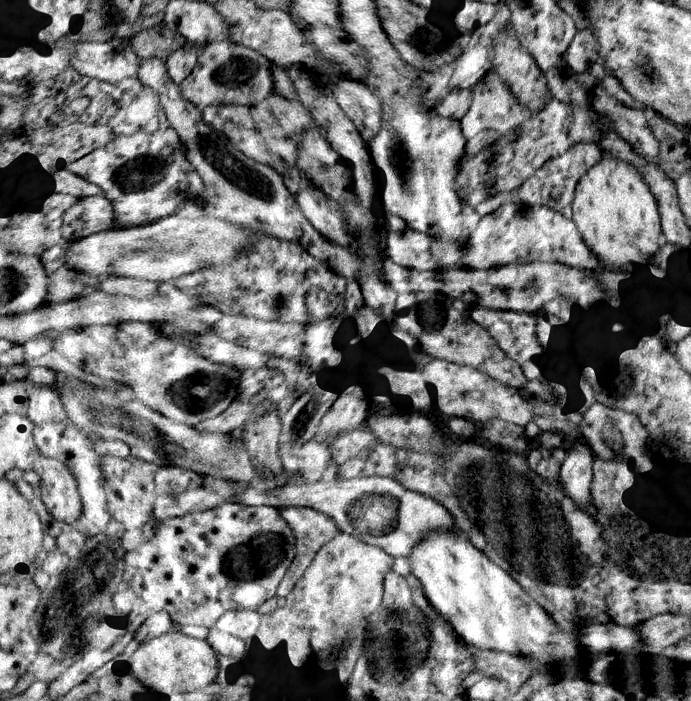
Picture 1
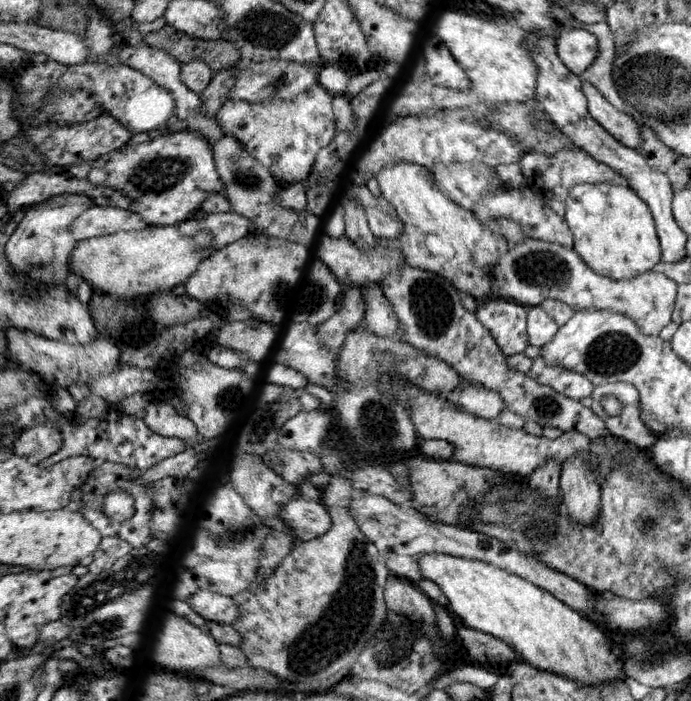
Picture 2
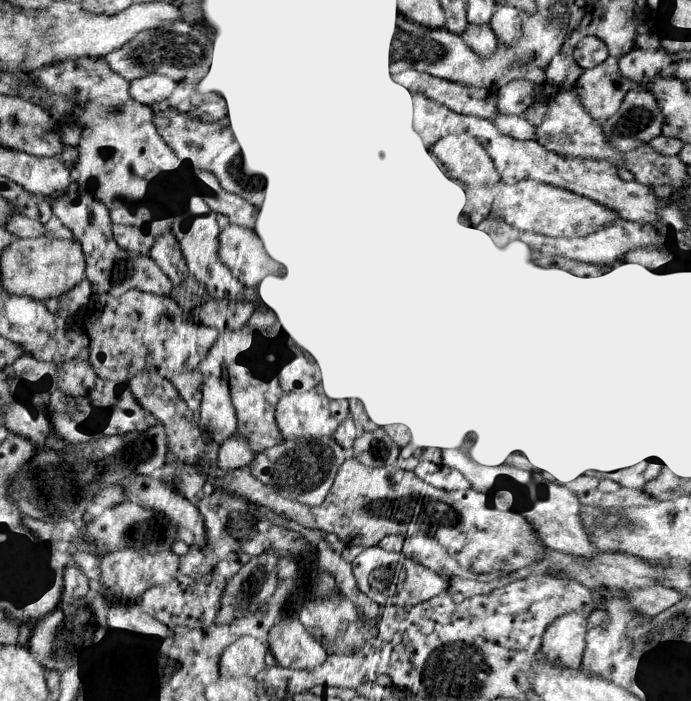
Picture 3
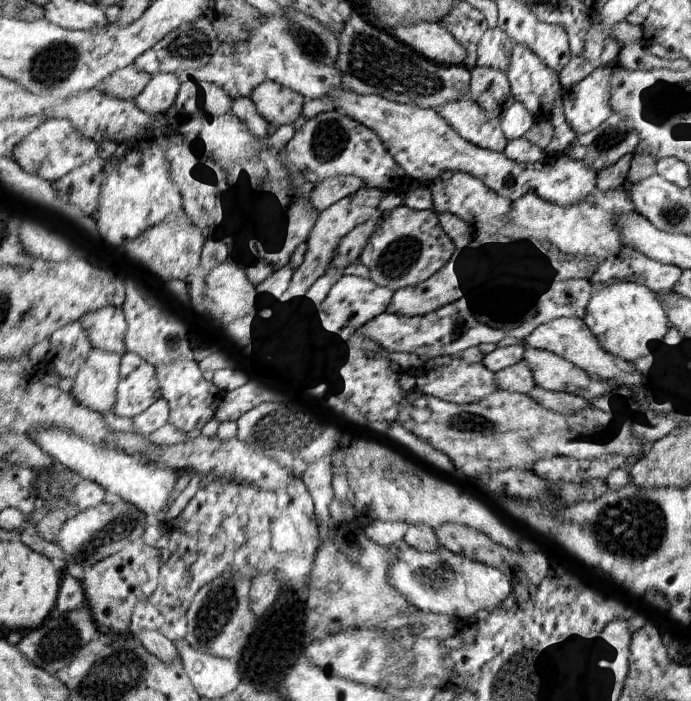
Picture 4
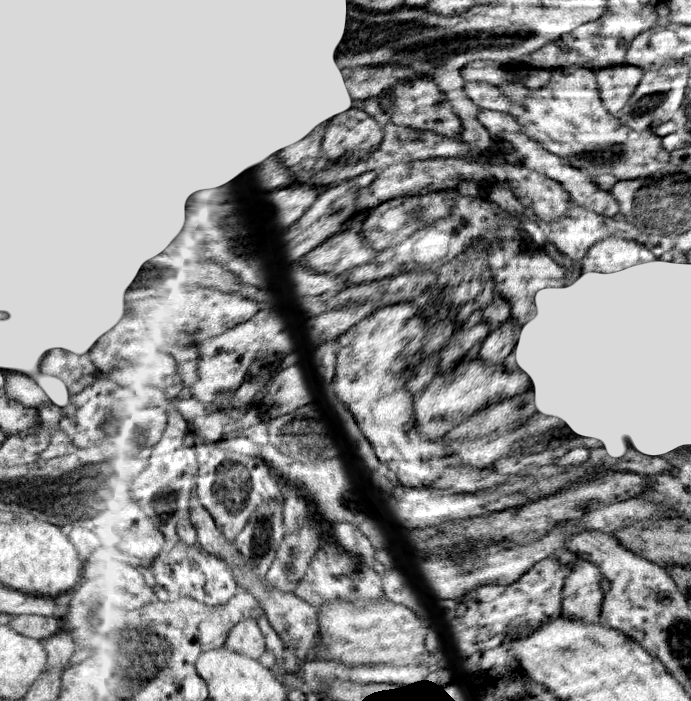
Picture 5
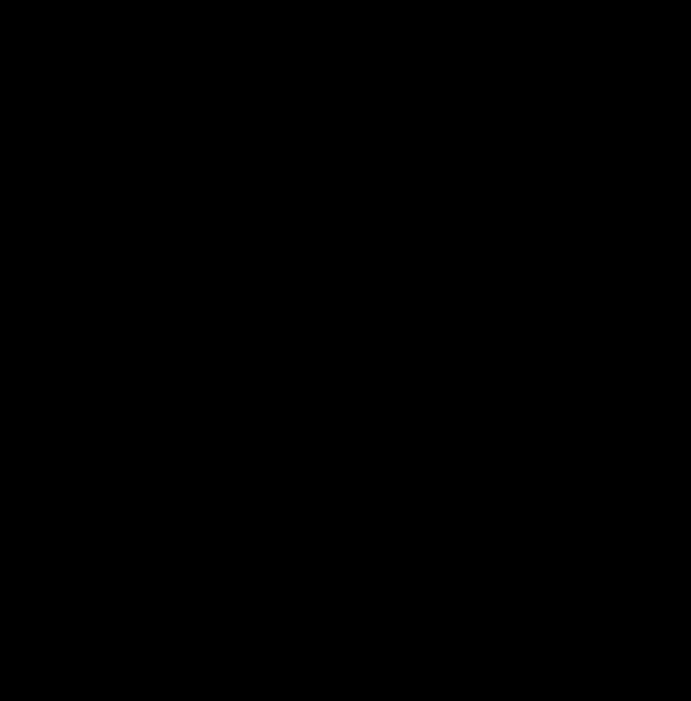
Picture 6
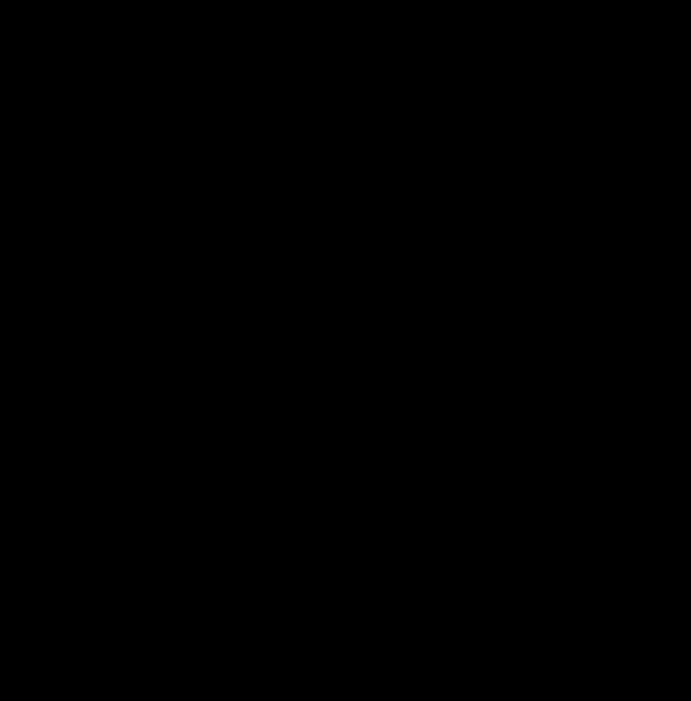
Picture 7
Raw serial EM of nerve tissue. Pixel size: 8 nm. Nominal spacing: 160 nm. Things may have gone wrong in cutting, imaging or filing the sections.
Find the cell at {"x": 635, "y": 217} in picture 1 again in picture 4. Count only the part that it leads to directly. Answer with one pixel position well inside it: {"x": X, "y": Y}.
{"x": 628, "y": 317}

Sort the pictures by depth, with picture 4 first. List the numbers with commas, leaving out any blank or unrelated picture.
4, 3, 5, 2, 1

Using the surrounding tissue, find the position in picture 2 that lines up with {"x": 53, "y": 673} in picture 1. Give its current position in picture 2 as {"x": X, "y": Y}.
{"x": 85, "y": 641}

